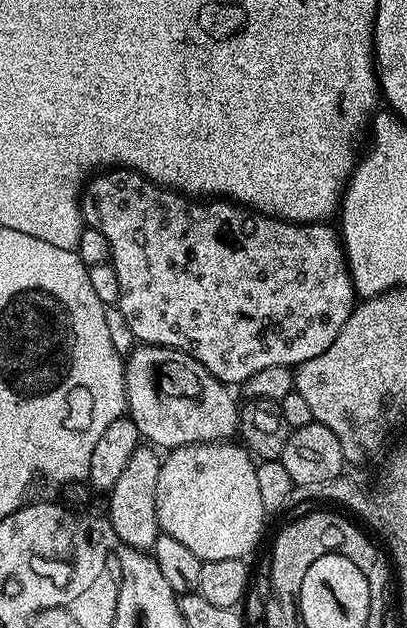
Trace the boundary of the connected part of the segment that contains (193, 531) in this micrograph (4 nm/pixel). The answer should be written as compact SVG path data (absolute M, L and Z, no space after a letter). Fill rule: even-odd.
M214 442L188 444L166 451L164 456L151 488L156 527L182 544L198 561L244 557L245 539L255 513L250 453L233 442Z

